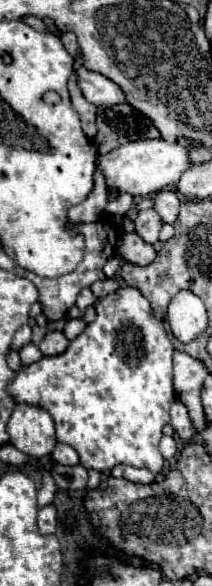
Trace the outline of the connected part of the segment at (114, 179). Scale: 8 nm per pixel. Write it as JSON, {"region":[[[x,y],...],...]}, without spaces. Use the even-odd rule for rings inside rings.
{"region":[[[140,139],[140,141],[120,145],[118,149],[112,149],[106,155],[100,155],[98,167],[102,169],[106,187],[110,191],[130,193],[132,197],[146,197],[178,181],[178,177],[192,165],[188,157],[192,145],[194,143],[188,139],[178,139],[176,143],[168,143],[164,139]]]}

